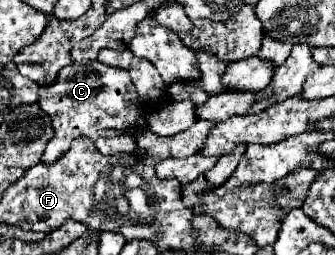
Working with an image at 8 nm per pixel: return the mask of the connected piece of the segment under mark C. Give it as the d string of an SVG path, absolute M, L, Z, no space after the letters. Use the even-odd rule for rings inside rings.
M98 60L90 62L76 62L72 66L66 66L56 82L52 86L40 88L40 100L38 106L52 118L54 138L48 142L46 152L42 156L42 162L56 162L66 150L70 150L70 144L78 136L86 138L114 138L118 134L124 134L124 130L134 128L140 114L140 102L136 88L130 80L128 70L114 68L100 64Z

